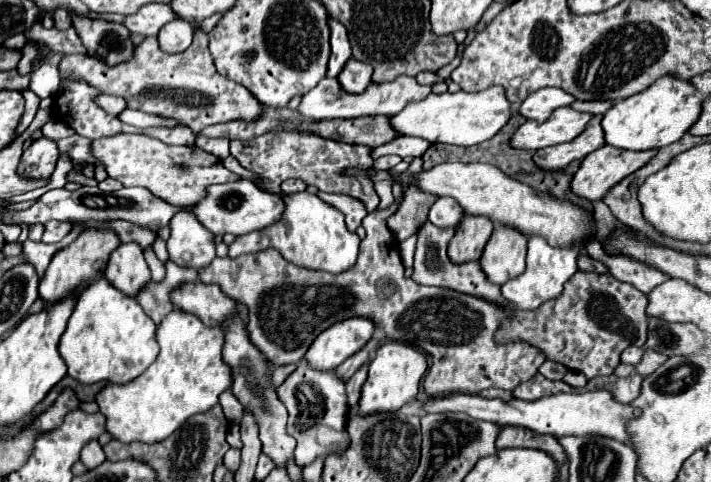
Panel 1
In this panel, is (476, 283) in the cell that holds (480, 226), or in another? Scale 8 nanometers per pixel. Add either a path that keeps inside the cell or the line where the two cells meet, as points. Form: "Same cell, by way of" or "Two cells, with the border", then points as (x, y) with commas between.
Two cells, with the border (455, 229), (453, 239), (449, 242), (448, 245), (449, 260), (451, 260), (451, 262), (456, 265), (478, 262)

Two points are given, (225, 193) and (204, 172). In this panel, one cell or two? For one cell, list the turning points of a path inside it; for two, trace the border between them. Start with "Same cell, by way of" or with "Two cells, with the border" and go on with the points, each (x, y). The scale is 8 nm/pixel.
Two cells, with the border (187, 210), (188, 207), (196, 206), (200, 199), (204, 199), (209, 186), (238, 182), (242, 179)

